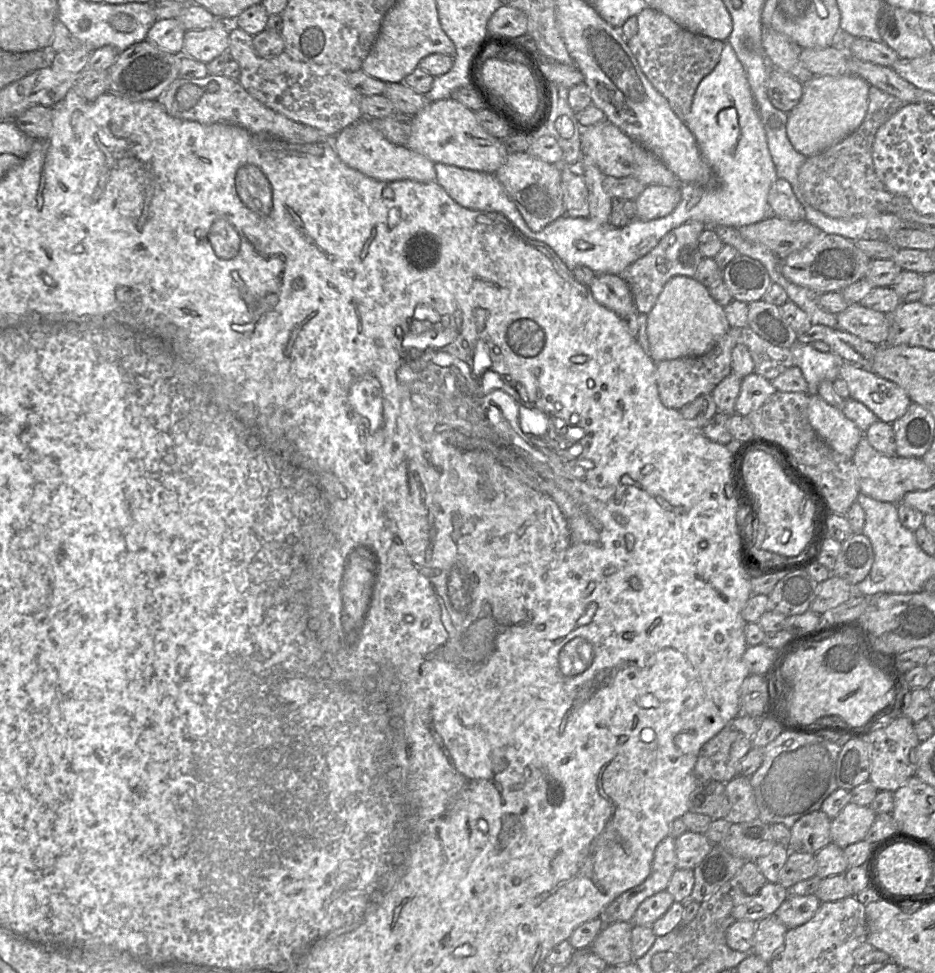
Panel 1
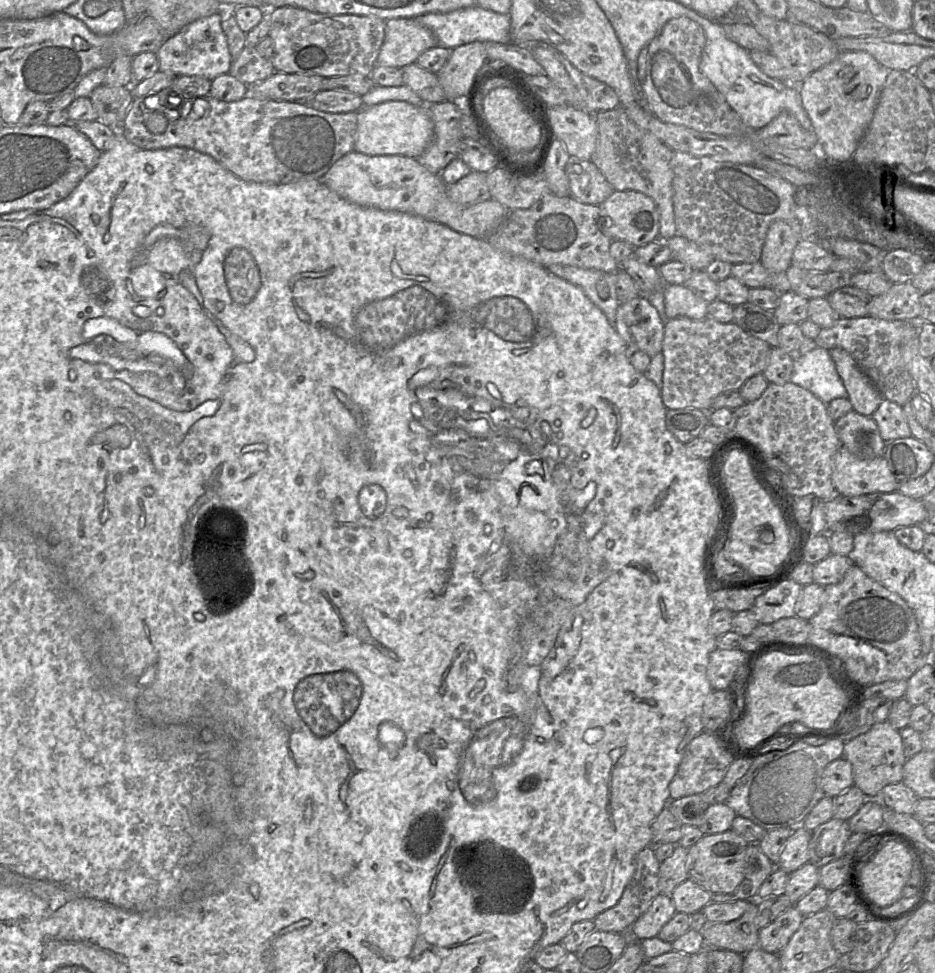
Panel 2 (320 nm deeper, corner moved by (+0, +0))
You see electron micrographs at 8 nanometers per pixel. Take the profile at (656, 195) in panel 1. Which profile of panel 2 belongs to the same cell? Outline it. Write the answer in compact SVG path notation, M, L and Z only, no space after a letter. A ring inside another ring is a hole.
M614 190L599 208L600 229L611 241L625 241L637 248L659 238L659 213L649 196L634 190Z

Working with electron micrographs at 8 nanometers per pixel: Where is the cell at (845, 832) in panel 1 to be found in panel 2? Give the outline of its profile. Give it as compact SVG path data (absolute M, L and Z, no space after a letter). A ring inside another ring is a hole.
M833 817L811 833L809 862L818 868L842 857L851 831L848 821Z

